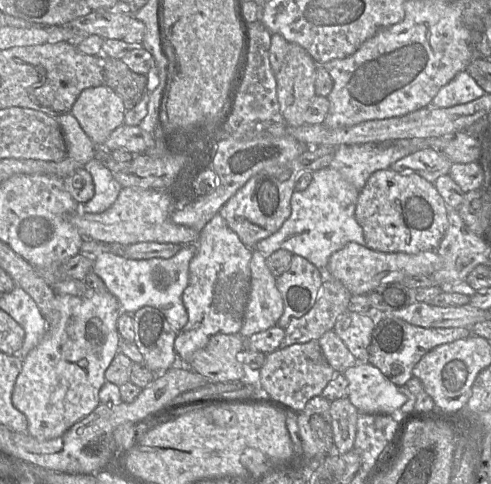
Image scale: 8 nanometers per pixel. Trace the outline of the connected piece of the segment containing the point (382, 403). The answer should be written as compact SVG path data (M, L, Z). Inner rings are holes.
M371 363L356 364L343 375L348 380L348 395L360 413L393 414L406 402L399 387Z

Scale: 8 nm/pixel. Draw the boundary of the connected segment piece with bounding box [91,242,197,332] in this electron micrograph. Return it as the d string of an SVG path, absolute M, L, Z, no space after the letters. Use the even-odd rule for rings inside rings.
M197 242L185 244L172 258L134 260L110 252L93 258L92 271L119 302L122 312L133 314L144 306L159 309L174 331L179 332L188 322L182 294L189 281L189 265L197 250Z

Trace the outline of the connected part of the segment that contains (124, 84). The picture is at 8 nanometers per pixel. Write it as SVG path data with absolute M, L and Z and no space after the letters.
M103 55L99 57L105 85L122 99L125 111L131 110L147 89L146 75L133 72L121 59Z

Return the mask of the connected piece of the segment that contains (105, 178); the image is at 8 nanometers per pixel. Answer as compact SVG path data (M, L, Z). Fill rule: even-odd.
M94 158L84 168L91 174L94 195L91 200L81 205L81 211L89 214L102 213L116 201L121 186L114 179L113 173Z

